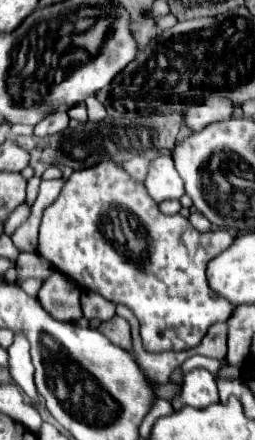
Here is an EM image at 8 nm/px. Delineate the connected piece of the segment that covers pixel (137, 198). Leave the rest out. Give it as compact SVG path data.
M102 161L94 167L74 171L66 179L60 197L44 211L38 237L38 253L78 285L100 293L112 303L130 307L140 321L142 345L146 351L154 353L184 351L196 347L210 325L230 317L234 305L230 305L208 287L204 271L206 263L220 251L228 249L232 241L232 233L222 227L200 233L182 215L164 215L158 209L158 203L150 199L142 183L134 181L118 163Z

